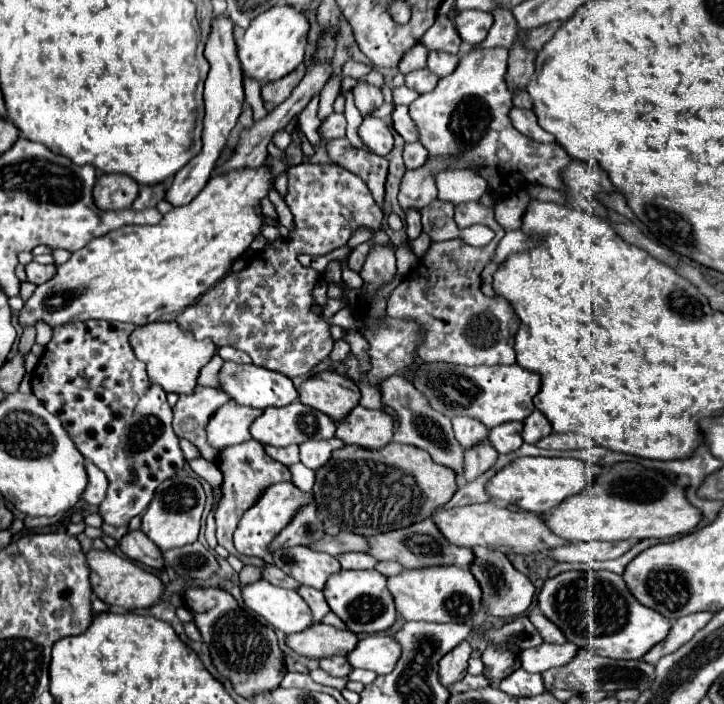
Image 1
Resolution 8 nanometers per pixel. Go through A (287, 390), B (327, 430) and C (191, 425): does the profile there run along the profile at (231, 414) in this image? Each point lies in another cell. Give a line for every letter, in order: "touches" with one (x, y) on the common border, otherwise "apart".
A: touches (245, 405)
B: touches (252, 423)
C: touches (205, 429)

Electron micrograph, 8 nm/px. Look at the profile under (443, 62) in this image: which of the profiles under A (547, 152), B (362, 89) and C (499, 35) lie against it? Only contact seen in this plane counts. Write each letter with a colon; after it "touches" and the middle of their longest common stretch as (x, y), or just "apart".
A: touches (454, 70)
B: apart
C: apart

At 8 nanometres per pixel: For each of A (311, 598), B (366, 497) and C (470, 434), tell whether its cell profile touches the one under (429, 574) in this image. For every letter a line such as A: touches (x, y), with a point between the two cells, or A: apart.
A: apart
B: apart
C: apart

